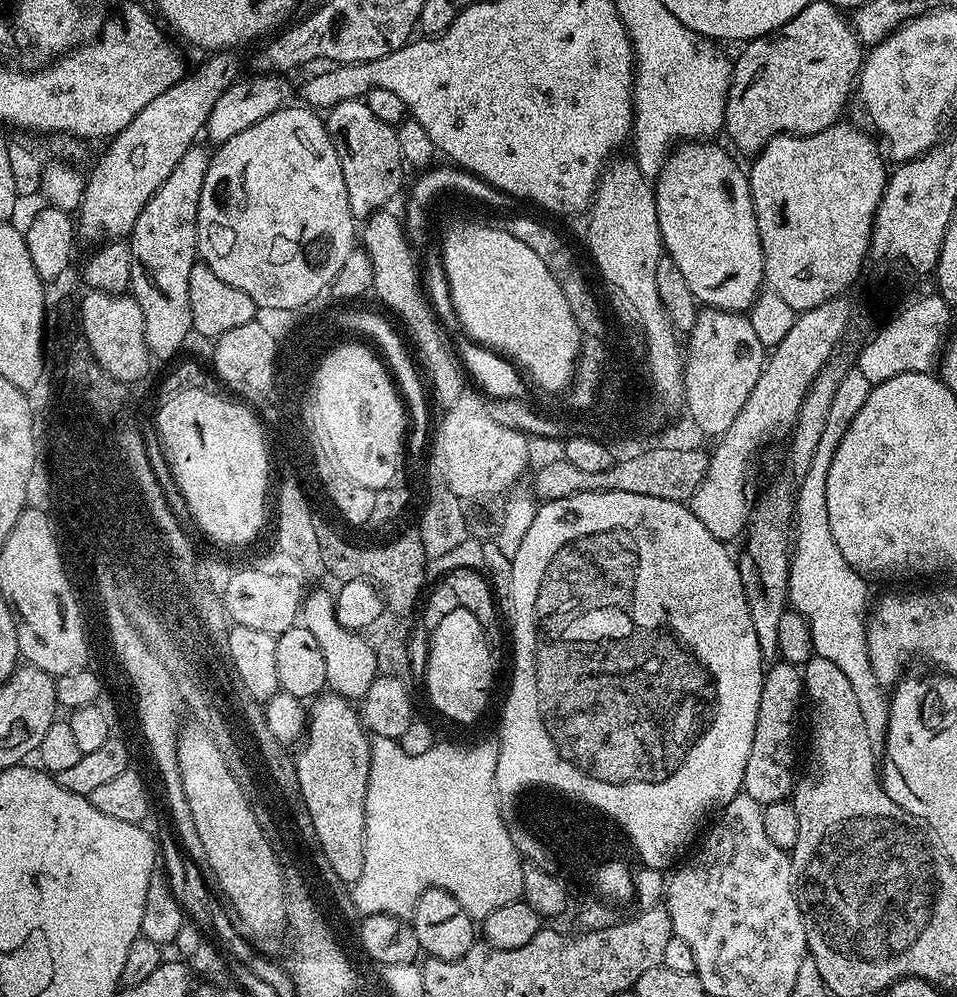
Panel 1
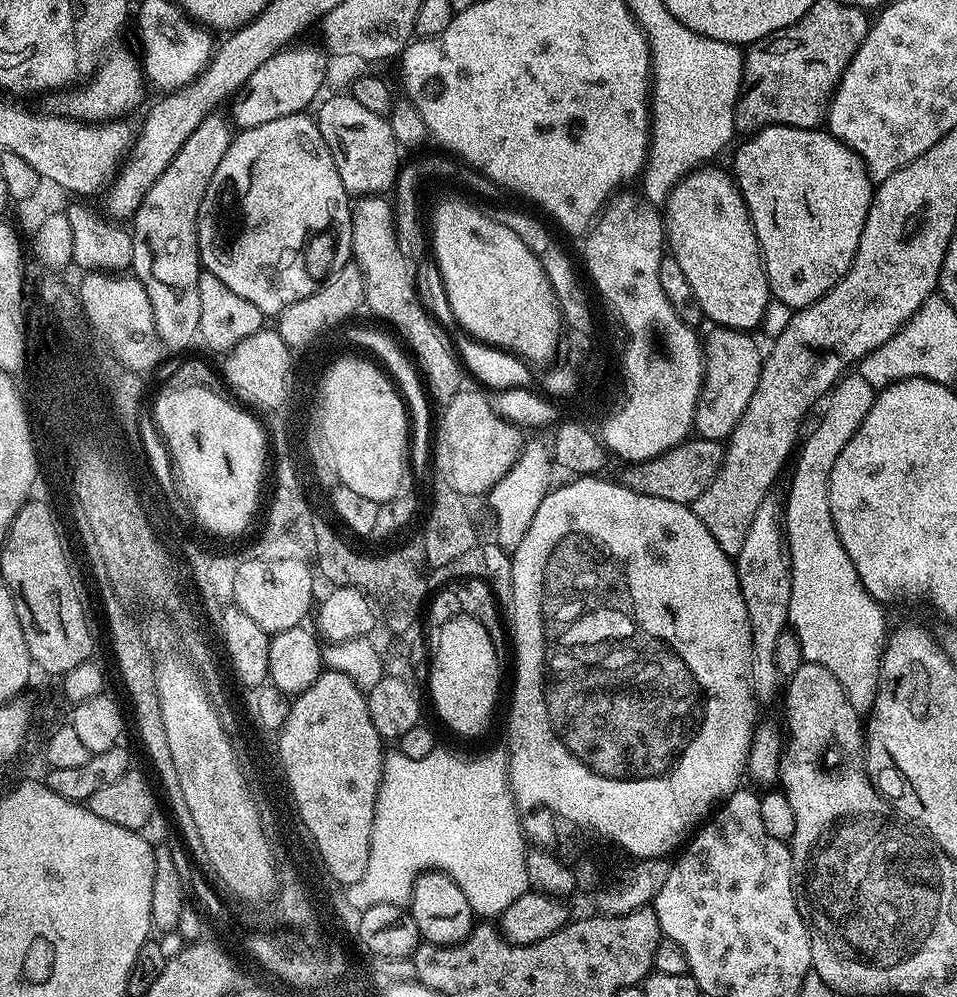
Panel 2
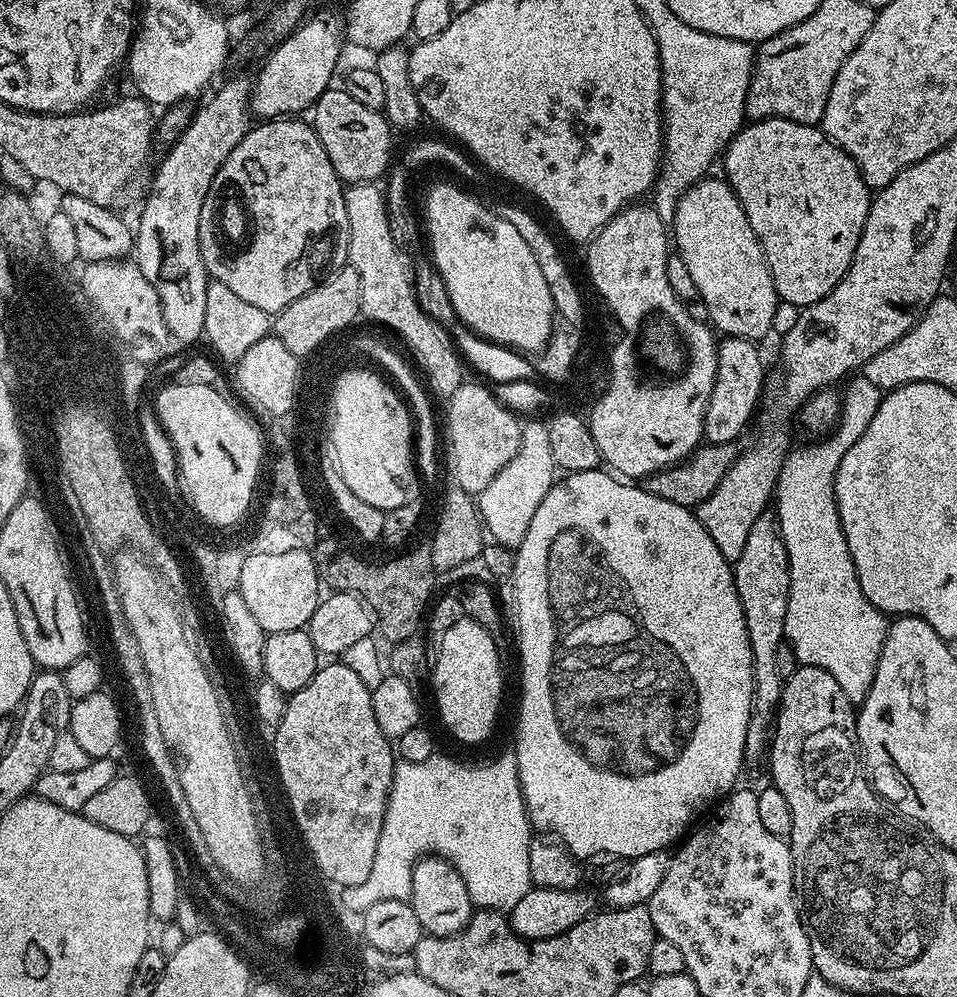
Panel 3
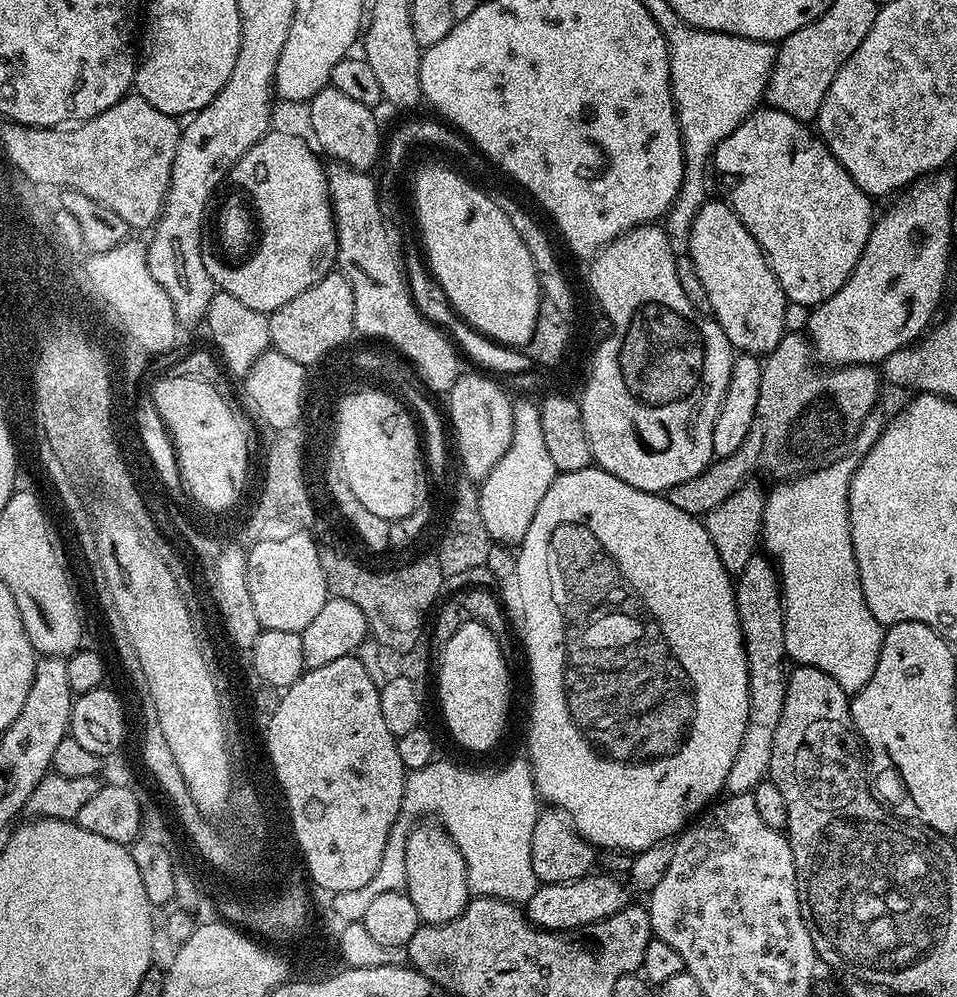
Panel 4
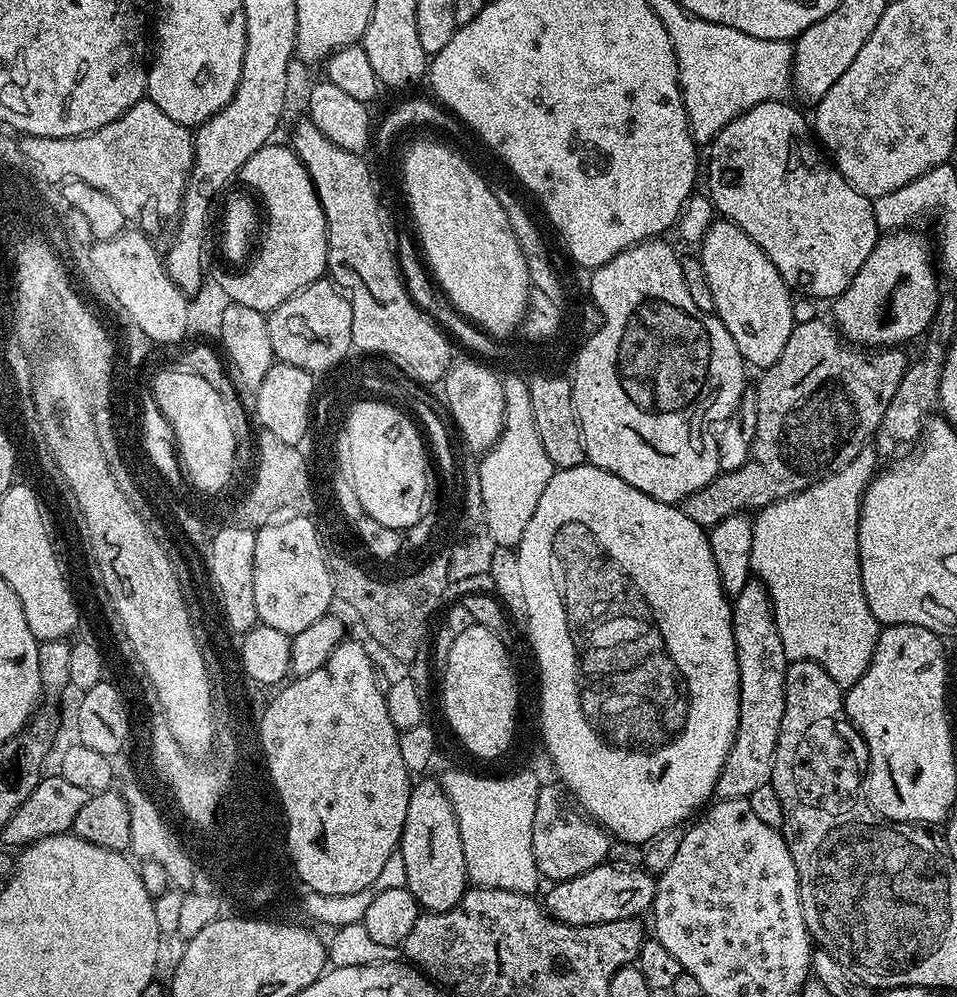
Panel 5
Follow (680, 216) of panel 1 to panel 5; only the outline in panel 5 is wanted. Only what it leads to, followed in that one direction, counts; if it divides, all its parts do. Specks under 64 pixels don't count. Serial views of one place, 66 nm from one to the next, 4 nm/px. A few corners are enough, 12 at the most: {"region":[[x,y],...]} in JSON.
{"region":[[723,218],[698,245],[715,315],[745,365],[770,367],[793,293]]}

